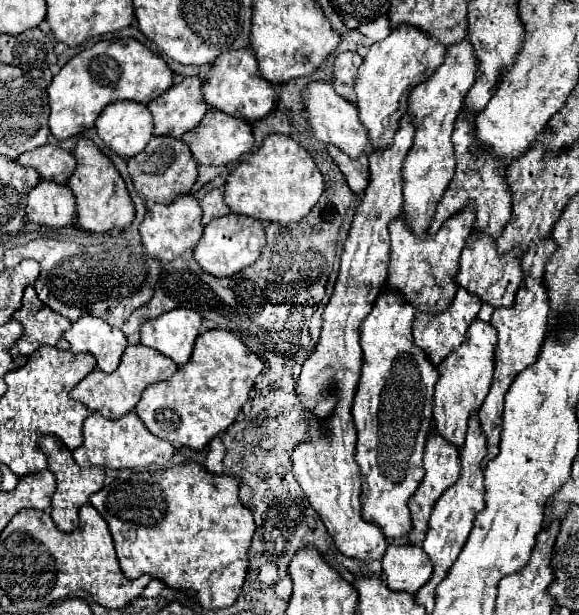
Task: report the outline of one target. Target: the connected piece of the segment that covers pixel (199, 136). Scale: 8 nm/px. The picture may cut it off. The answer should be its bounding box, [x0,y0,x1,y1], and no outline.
[182,109,254,165]

